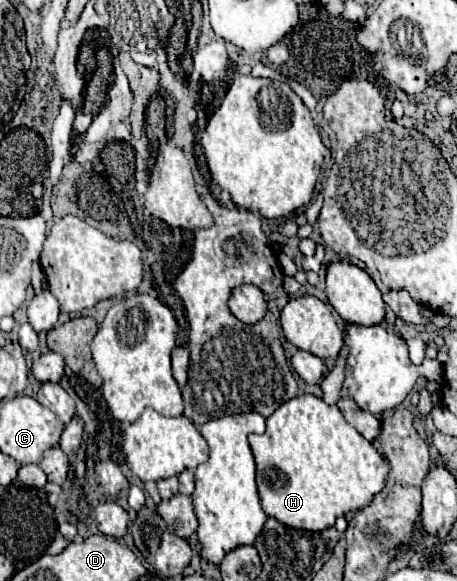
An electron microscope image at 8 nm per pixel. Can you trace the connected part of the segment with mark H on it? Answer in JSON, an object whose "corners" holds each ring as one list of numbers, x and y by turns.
{"corners":[[297,395,283,403,267,417,263,435,249,435,249,445,257,463,257,491,263,511,279,523,303,531,325,531,335,525,337,517,363,509,383,489,389,469,371,441,359,435,335,405,331,407,315,395]]}

